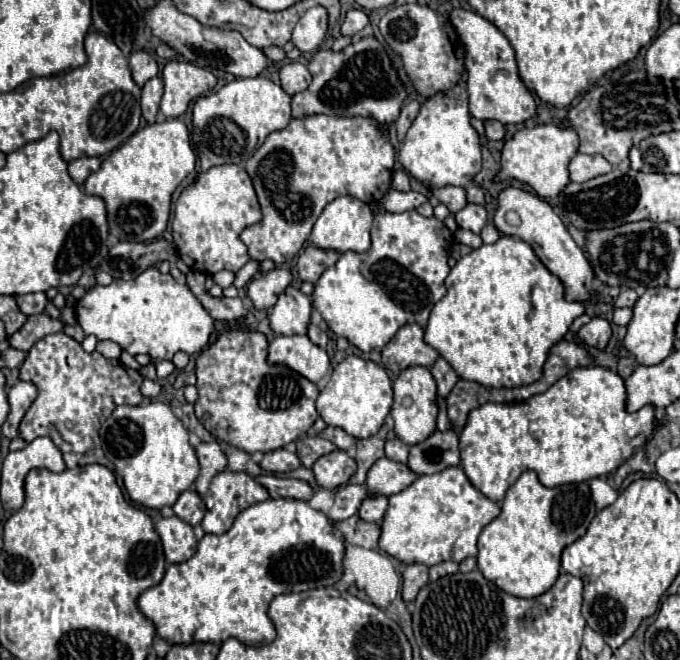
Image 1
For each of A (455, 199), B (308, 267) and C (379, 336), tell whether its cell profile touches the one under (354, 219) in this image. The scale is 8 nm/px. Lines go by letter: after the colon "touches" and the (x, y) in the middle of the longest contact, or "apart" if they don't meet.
A: apart
B: touches (323, 248)
C: touches (369, 238)

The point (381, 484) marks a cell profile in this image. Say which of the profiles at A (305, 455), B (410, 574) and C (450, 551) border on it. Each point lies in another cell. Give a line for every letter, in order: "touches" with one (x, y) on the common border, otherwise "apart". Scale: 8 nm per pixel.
A: apart
B: apart
C: touches (404, 488)

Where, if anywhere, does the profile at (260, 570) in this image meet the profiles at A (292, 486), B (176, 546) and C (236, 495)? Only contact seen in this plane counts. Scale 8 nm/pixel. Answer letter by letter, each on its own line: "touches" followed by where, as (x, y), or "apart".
A: touches (289, 497)
B: touches (187, 559)
C: touches (236, 517)

